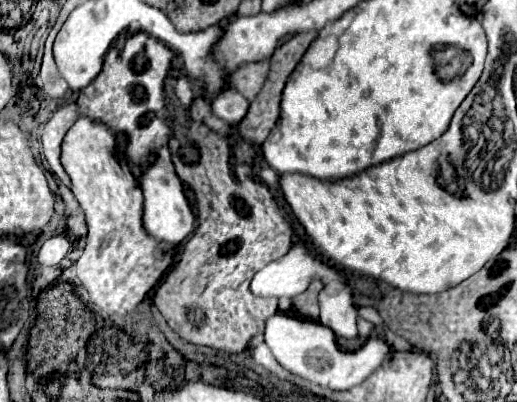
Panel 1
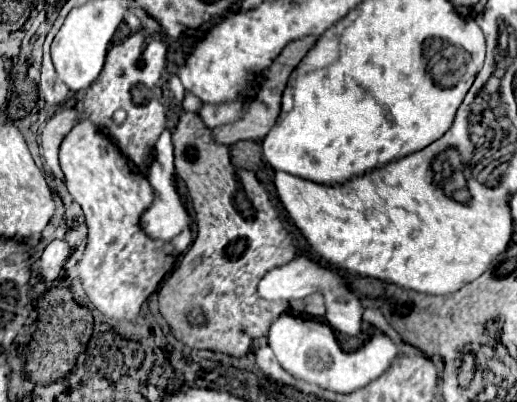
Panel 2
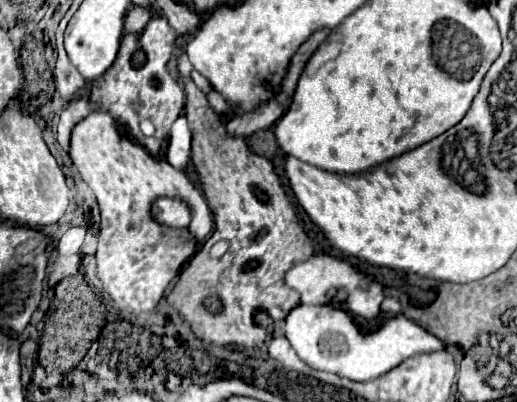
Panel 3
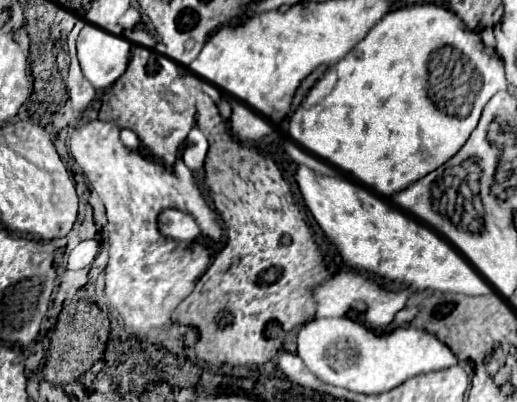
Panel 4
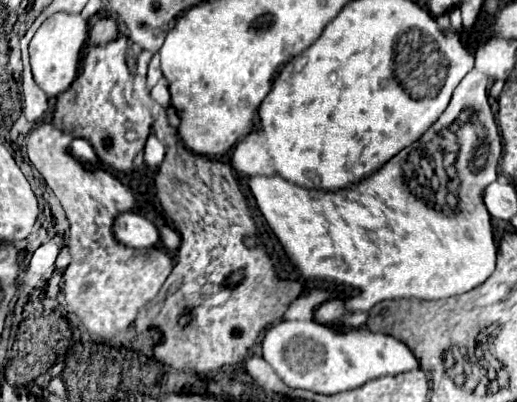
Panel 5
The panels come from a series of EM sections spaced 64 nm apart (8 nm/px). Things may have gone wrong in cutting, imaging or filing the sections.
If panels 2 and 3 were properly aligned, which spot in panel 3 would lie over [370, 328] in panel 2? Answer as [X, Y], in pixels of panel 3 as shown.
[384, 315]

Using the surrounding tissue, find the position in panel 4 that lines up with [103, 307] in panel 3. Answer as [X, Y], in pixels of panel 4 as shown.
[110, 319]

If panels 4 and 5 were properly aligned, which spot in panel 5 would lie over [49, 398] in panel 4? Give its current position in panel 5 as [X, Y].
[11, 399]

